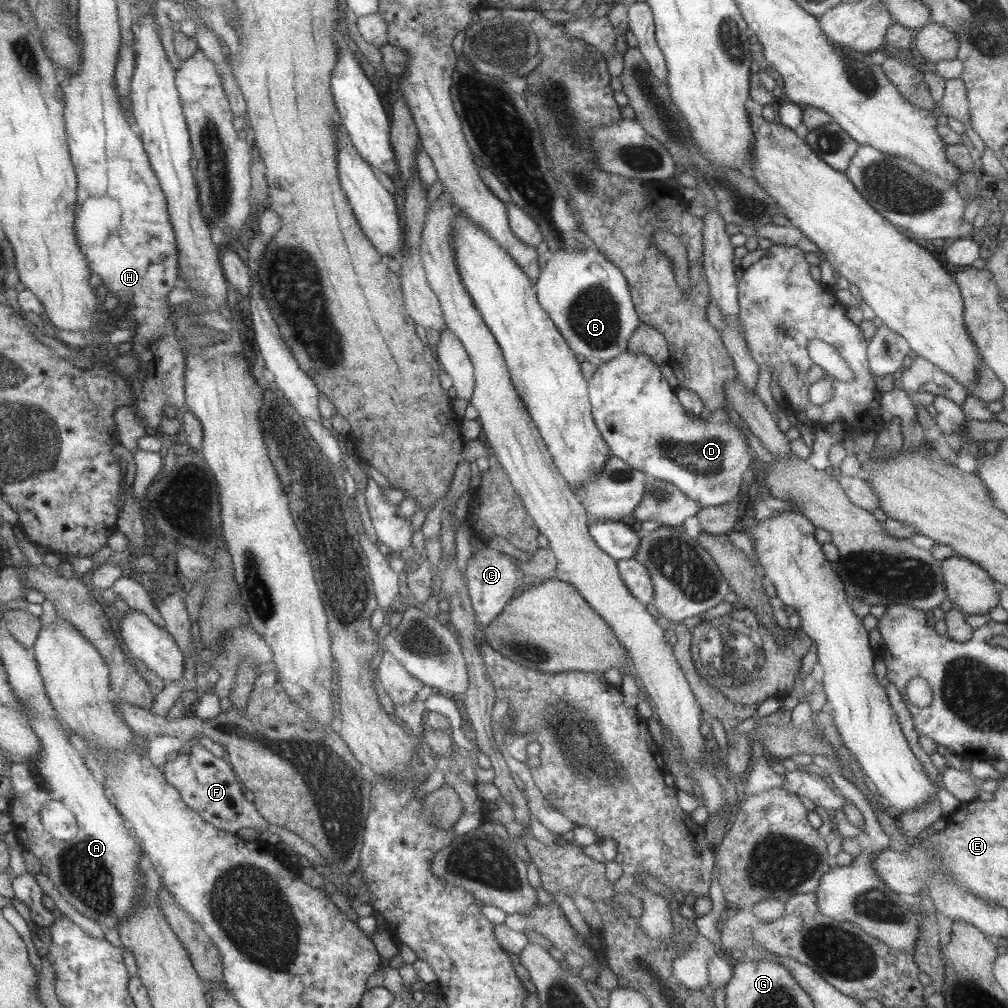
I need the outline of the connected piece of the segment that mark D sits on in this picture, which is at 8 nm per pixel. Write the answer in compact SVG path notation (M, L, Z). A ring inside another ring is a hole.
M624 350L615 358L611 358L607 362L601 363L596 367L591 379L588 380L587 388L591 415L593 416L595 427L599 429L601 437L603 438L603 441L605 441L607 449L609 449L610 455L623 460L623 462L626 462L635 470L640 470L651 479L659 479L674 484L687 498L697 502L699 507L717 506L718 504L732 501L737 496L740 484L743 480L743 474L745 473L745 470L749 468L750 464L752 464L751 458L753 458L753 452L747 445L745 434L736 425L712 425L707 422L707 420L701 420L699 416L687 414L678 402L675 394L676 392L671 389L671 386L669 386L666 380L661 376L658 365L652 360L649 360L649 357L646 354L633 354Z

